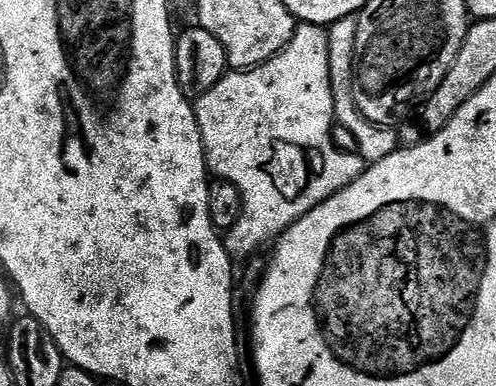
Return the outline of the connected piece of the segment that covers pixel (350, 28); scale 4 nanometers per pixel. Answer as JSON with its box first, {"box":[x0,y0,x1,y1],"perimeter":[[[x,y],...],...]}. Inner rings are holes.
{"box":[327,16,399,163],"perimeter":[[[346,16],[339,19],[328,29],[327,45],[329,46],[330,84],[333,90],[334,112],[336,123],[351,131],[358,144],[358,153],[364,163],[375,163],[387,158],[399,147],[398,131],[389,126],[369,123],[360,114],[356,100],[352,94],[352,78],[354,76],[354,56],[356,46],[356,26],[358,19],[355,16]]]}

